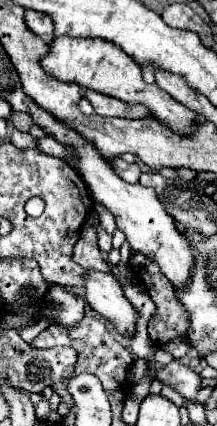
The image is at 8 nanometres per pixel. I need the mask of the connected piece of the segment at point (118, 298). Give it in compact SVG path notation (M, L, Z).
M88 270L86 302L102 318L114 324L118 334L132 338L136 332L136 310L122 294L120 282L112 274Z

